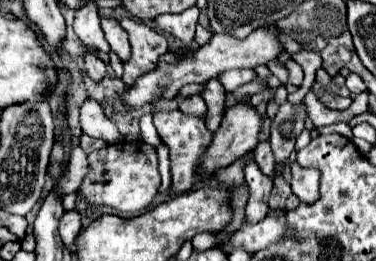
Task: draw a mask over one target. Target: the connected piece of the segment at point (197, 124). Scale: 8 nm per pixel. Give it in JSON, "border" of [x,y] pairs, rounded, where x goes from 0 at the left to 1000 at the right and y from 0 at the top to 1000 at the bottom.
{"border":[[[415,425],[410,433],[410,487],[420,494],[431,548],[452,571],[452,640],[457,640],[452,732],[463,732],[463,739],[505,732],[511,716],[521,716],[532,701],[521,648],[527,648],[537,586],[553,571],[553,556],[564,540],[564,510],[548,494],[543,456],[500,448],[500,441],[484,441],[479,425]]]}

